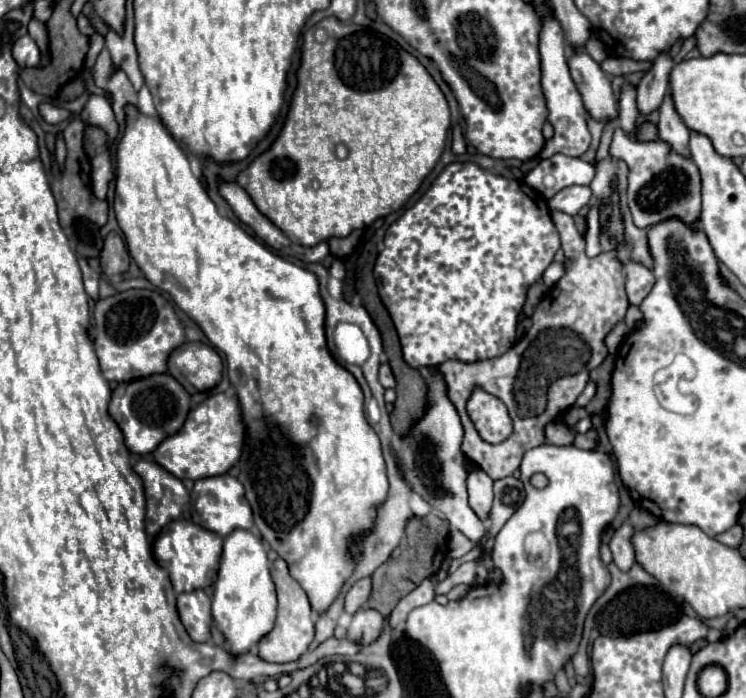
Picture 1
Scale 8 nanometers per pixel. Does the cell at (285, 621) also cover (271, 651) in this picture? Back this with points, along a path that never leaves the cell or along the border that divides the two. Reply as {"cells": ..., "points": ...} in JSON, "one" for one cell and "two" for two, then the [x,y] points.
{"cells":"one","points":[[280,635]]}

